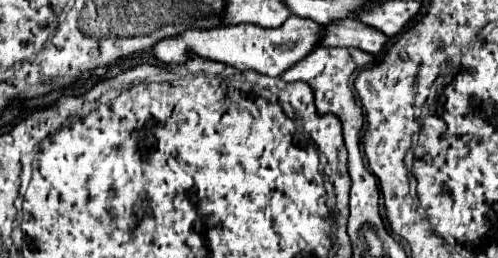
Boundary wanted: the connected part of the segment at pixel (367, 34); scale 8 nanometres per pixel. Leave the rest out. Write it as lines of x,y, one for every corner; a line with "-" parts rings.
343,20
339,24
329,24
325,26
325,34
321,38
321,46
359,48
375,56
385,48
387,42
389,36
367,24
361,24
359,20

